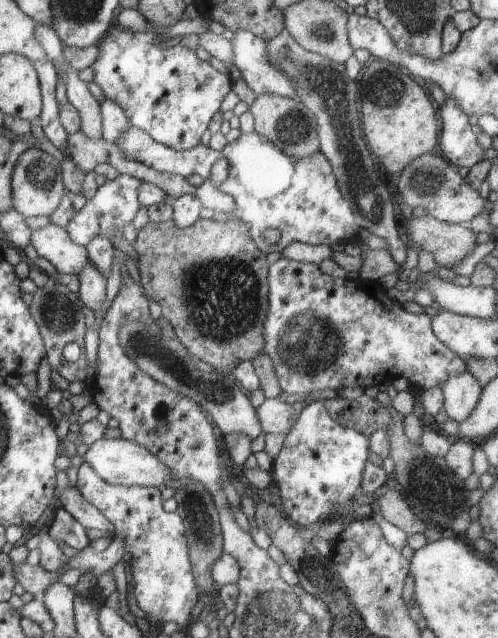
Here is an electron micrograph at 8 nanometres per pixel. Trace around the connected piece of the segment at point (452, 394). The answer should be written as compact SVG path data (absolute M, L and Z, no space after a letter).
M464 371L456 377L450 377L444 385L443 391L443 407L446 415L456 423L466 421L472 411L476 408L476 403L480 399L482 386L472 373Z

